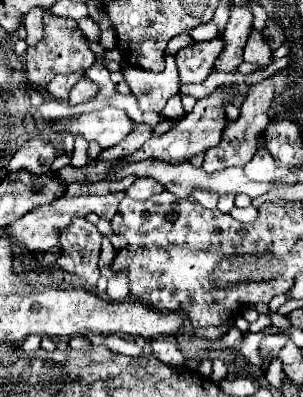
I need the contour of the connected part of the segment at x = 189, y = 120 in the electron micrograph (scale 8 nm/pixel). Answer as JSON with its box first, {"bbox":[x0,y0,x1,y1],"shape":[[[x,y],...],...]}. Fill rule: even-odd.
{"bbox":[126,96,226,164],"shape":[[[206,96],[206,98],[198,100],[194,110],[188,112],[170,132],[166,132],[164,136],[150,138],[138,152],[128,156],[126,162],[138,162],[138,160],[148,160],[148,158],[162,160],[162,162],[168,162],[168,164],[188,162],[192,156],[206,152],[206,148],[218,144],[218,140],[222,140],[222,128],[226,128],[224,106],[216,100],[216,96]]]}

